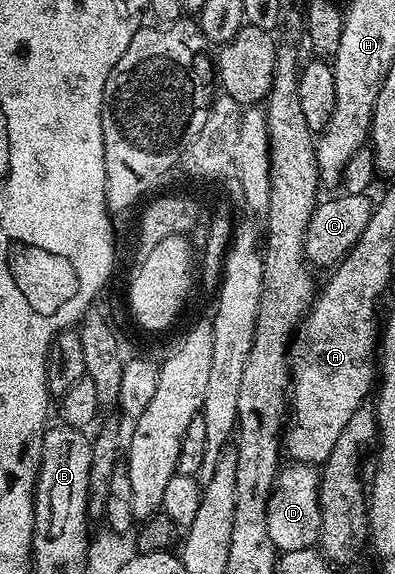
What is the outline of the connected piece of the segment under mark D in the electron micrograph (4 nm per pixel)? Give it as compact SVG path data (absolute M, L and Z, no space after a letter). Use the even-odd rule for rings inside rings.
M290 463L279 468L274 489L268 499L268 537L279 554L300 551L318 545L320 535L320 503L318 502L318 479L320 473L313 465Z

